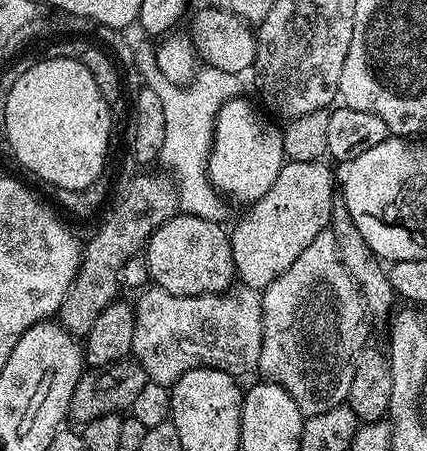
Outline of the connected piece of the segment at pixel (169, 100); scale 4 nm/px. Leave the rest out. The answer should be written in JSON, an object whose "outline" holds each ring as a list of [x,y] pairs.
{"outline":[[[151,45],[141,46],[137,50],[137,70],[145,77],[144,85],[159,96],[163,104],[163,148],[159,159],[160,165],[177,183],[177,205],[184,213],[194,214],[212,222],[222,216],[222,195],[209,183],[209,149],[213,147],[213,125],[219,108],[232,98],[242,93],[242,79],[231,72],[219,72],[219,68],[205,66],[198,69],[193,78],[183,86],[175,85],[167,76],[159,72],[156,49]]]}

